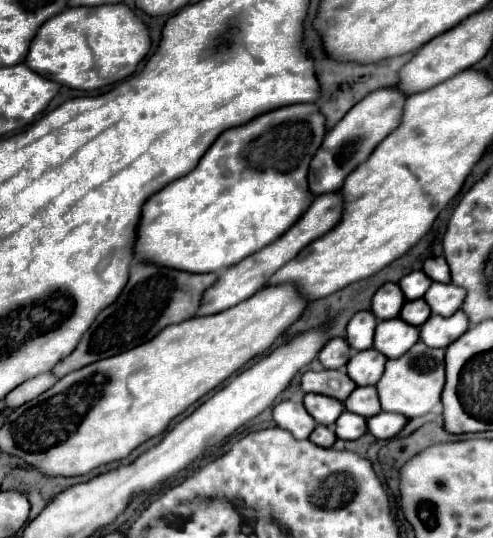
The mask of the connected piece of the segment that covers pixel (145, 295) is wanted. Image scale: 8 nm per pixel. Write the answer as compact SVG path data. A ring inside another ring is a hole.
M134 260L130 266L130 280L124 292L120 294L120 298L110 308L100 312L100 316L96 318L96 324L92 324L90 330L82 336L76 350L64 360L60 360L52 372L58 378L62 378L92 362L98 362L102 358L108 358L118 352L126 352L138 344L144 344L146 340L152 340L160 330L164 330L170 324L180 324L184 320L194 318L200 308L202 294L206 292L206 288L214 286L216 280L218 280L218 274L190 274L184 270L162 268L158 264Z

